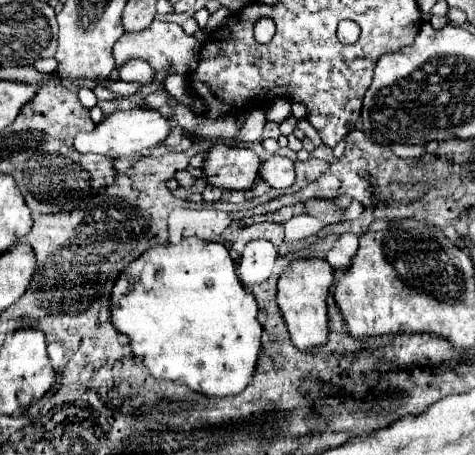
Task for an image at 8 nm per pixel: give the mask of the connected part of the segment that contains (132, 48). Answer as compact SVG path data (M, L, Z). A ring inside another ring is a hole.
M154 20L146 30L142 32L126 32L116 44L114 44L114 58L116 58L116 66L120 68L122 64L126 64L126 60L132 58L142 58L146 60L154 70L166 68L170 66L176 74L180 76L188 76L190 68L194 68L196 58L198 58L198 46L200 42L188 34L184 34L184 30L178 24L172 22L158 22Z

